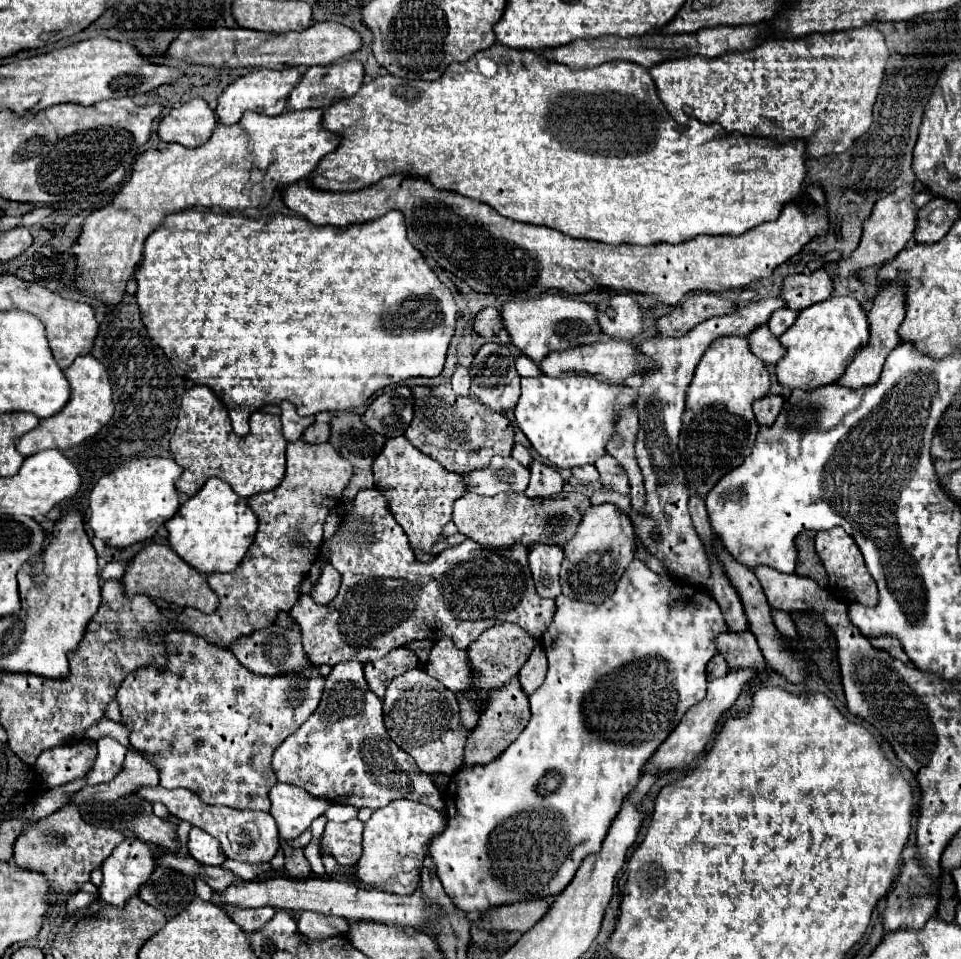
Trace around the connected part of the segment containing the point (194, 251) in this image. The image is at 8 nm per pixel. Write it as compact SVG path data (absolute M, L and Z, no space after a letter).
M186 209L168 215L162 225L146 239L142 263L136 269L136 299L148 335L166 353L174 369L184 379L202 383L222 399L232 419L234 433L244 437L248 433L248 417L262 405L280 405L282 401L294 403L298 415L316 415L320 411L346 411L364 405L374 393L396 385L410 377L438 377L442 373L448 345L454 337L456 301L446 285L440 283L436 273L426 265L422 253L406 239L404 215L390 211L368 223L354 223L346 227L312 225L308 219L290 215L270 215L266 219L250 219L238 213L216 213L210 209Z

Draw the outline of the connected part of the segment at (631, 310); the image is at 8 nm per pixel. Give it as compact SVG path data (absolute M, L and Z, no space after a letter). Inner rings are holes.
M618 293L598 305L598 321L606 335L634 339L644 329L644 309L628 293Z

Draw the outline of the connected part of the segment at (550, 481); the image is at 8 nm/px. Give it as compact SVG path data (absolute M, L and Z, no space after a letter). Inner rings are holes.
M534 461L530 465L530 485L524 493L528 497L550 497L560 493L562 485L564 485L564 479L556 469Z

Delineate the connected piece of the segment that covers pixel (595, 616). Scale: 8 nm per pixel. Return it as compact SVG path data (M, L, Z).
M632 561L622 579L618 581L618 587L610 599L606 599L600 605L592 603L578 603L574 599L568 599L564 595L556 597L556 615L550 623L548 631L542 637L542 647L548 657L548 675L540 689L536 689L530 695L530 709L532 719L526 725L526 729L520 733L520 737L494 761L482 767L462 767L446 787L446 829L430 843L430 857L436 865L436 875L440 883L444 885L446 895L452 899L452 903L464 911L488 911L502 905L512 905L518 901L536 899L534 891L538 891L538 897L554 895L556 891L562 891L578 871L582 859L590 855L592 851L598 851L606 831L612 823L612 819L618 813L618 807L622 805L624 797L636 787L636 783L642 777L644 765L652 759L656 749L664 743L664 739L674 731L674 727L680 723L680 717L706 695L706 665L716 655L716 647L712 643L714 631L726 631L726 623L722 619L722 611L714 599L692 585L676 583L668 575L660 577L654 571L650 571L644 563Z

